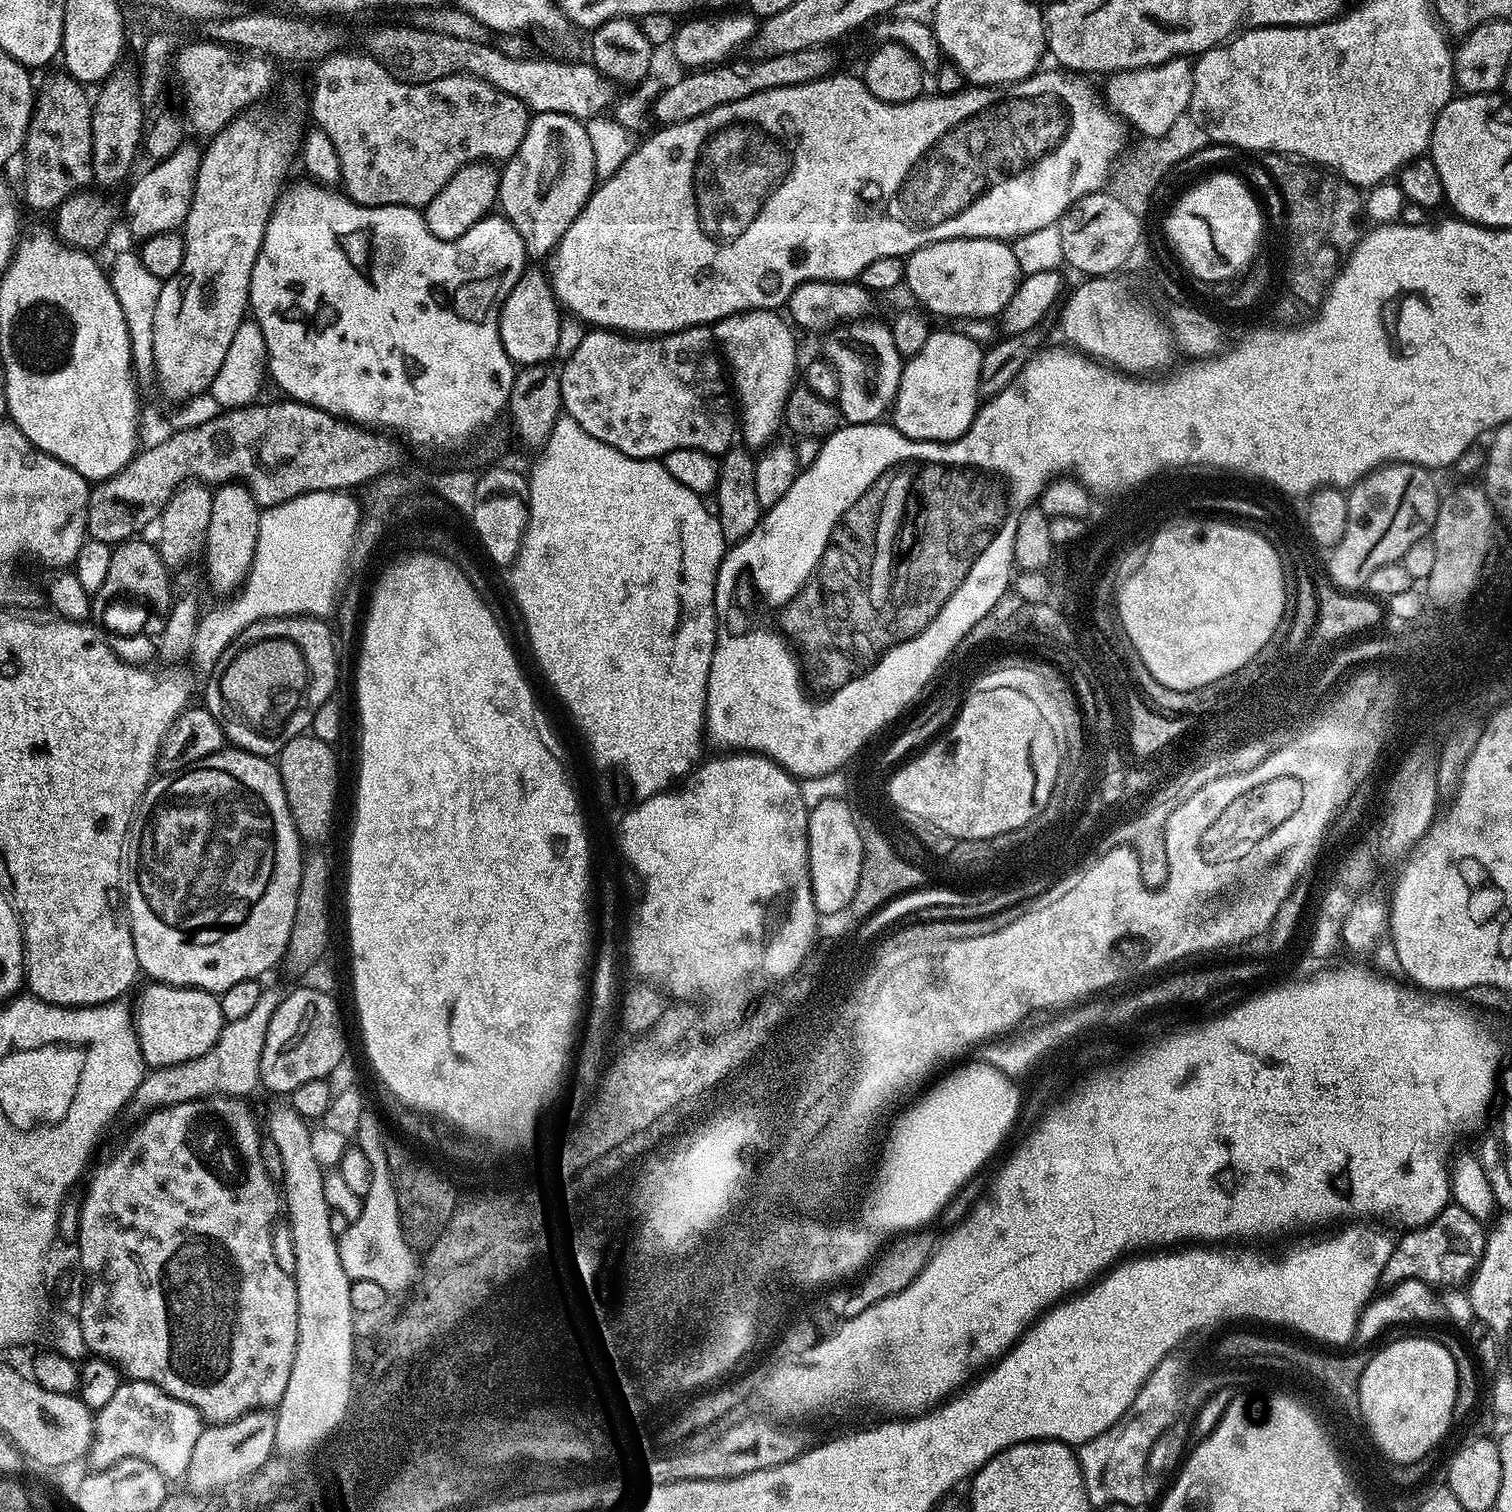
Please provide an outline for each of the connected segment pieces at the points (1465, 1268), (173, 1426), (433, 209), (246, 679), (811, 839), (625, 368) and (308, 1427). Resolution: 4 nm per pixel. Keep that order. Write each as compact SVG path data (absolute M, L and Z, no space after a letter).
M1452 1202L1425 1228L1413 1228L1403 1235L1401 1240L1395 1241L1390 1258L1380 1275L1381 1285L1388 1290L1398 1286L1403 1280L1410 1279L1420 1280L1431 1286L1441 1284L1444 1290L1451 1289L1451 1284L1463 1285L1480 1264L1486 1232L1480 1222L1465 1215L1462 1206Z
M141 1380L121 1383L114 1398L98 1409L94 1416L90 1461L92 1468L109 1468L131 1456L141 1456L165 1477L183 1477L188 1470L194 1442L202 1431L202 1417L194 1406L163 1392L158 1386Z
M469 162L463 168L456 169L455 174L434 194L434 198L423 209L422 215L428 229L443 240L457 240L470 226L483 220L497 207L500 194L501 169L492 162Z
M284 636L249 643L220 674L220 689L227 705L232 705L245 723L257 730L281 729L299 705L296 691L307 685L308 666L303 649Z
M833 798L818 802L808 814L808 873L812 876L812 897L817 913L824 918L844 912L842 905L851 896L859 871L860 841L855 830L858 820L846 801Z
M695 326L639 338L597 327L585 331L582 342L578 342L574 354L567 356L563 364L564 368L559 369L560 402L566 416L581 428L584 436L598 438L622 454L650 460L663 457L670 450L697 448L719 457L733 447L732 439L737 439L738 412L711 327Z
M291 1106L276 1108L268 1118L268 1132L272 1135L272 1144L280 1151L280 1168L284 1171L282 1184L282 1208L288 1212L287 1235L292 1241L291 1267L294 1269L296 1293L298 1294L298 1342L290 1378L280 1403L275 1405L276 1445L275 1451L289 1452L296 1456L299 1452L319 1449L322 1437L328 1429L343 1415L345 1401L348 1400L348 1367L350 1363L349 1329L354 1321L350 1294L353 1281L349 1280L336 1249L337 1237L332 1236L333 1213L330 1211L323 1193L322 1165L311 1150L313 1129L309 1121L299 1116Z

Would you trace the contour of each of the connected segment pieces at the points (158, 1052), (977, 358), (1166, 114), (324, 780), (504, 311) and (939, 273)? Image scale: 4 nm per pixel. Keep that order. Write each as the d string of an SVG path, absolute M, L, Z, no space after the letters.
M149 983L149 988L140 996L140 1005L134 1008L136 1037L140 1042L140 1052L144 1056L145 1065L152 1068L164 1068L167 1064L181 1064L193 1060L210 1050L224 1029L225 1018L220 1009L219 999L211 992L203 992L201 988L181 988L179 984Z
M934 330L926 338L926 346L907 357L901 367L900 388L890 409L891 423L911 440L946 441L964 436L978 411L983 357L981 345L964 331Z
M1177 58L1152 68L1135 68L1132 72L1113 72L1107 77L1107 101L1127 123L1140 131L1141 137L1166 134L1178 116L1189 111L1192 102L1192 64Z
M305 734L285 739L284 748L278 757L280 777L292 811L292 821L304 842L320 840L332 828L332 815L336 812L336 787L340 784L340 772L336 769L336 756L332 751L333 745Z
M527 269L514 284L500 308L499 337L515 365L547 363L555 357L562 313L551 279L538 270Z
M965 238L934 242L911 252L904 265L904 284L912 291L913 298L917 300L915 303L921 309L927 310L933 317L958 316L958 320L962 322L999 317L1006 302L1010 302L1014 290L1020 285L1021 279L1022 273L1014 258L1011 243L1003 240Z

